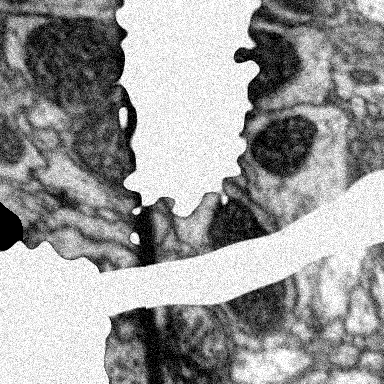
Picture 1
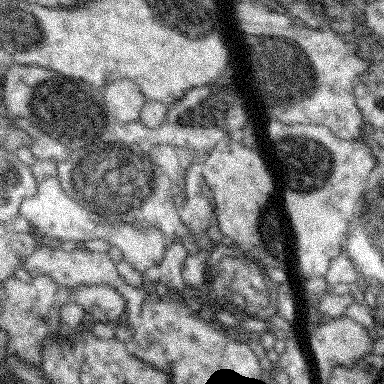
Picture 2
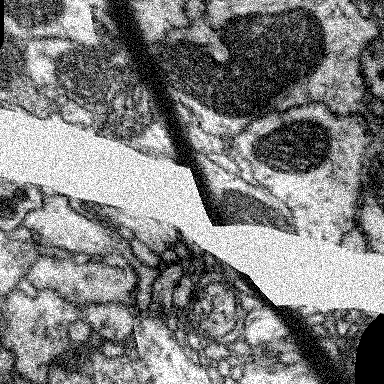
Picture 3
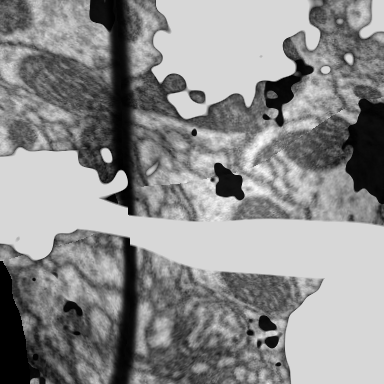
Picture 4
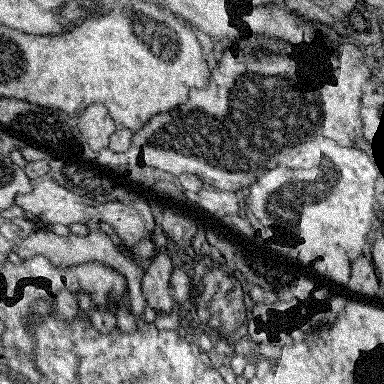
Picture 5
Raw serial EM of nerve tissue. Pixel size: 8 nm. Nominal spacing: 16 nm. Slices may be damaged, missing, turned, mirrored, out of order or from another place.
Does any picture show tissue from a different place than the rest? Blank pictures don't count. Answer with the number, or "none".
none

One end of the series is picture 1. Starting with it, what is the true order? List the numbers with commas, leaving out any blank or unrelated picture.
1, 5, 4, 2, 3

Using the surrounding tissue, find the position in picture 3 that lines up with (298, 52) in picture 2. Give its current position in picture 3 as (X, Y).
(312, 22)

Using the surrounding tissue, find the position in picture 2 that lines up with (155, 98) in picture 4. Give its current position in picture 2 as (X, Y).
(217, 112)

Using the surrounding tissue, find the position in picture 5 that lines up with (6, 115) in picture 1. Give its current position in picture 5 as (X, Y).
(2, 152)

